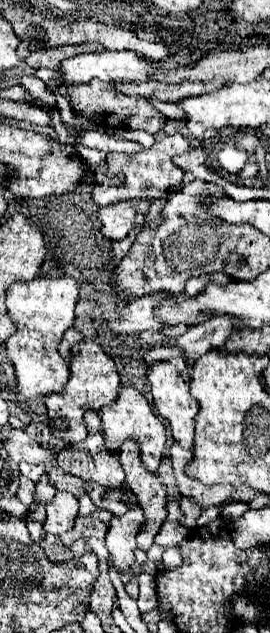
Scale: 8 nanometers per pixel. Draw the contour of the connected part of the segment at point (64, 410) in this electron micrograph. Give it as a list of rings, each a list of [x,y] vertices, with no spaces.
[[[85,339],[85,341],[77,343],[75,347],[71,347],[69,369],[71,369],[71,375],[69,375],[65,391],[59,393],[59,395],[49,395],[45,399],[51,433],[55,437],[63,439],[67,445],[69,443],[79,443],[87,437],[87,429],[85,429],[85,423],[83,423],[85,409],[99,411],[105,405],[113,405],[115,397],[119,393],[117,367],[115,367],[113,359],[109,355],[105,355],[103,349],[99,347],[99,343],[95,343],[93,339]]]

